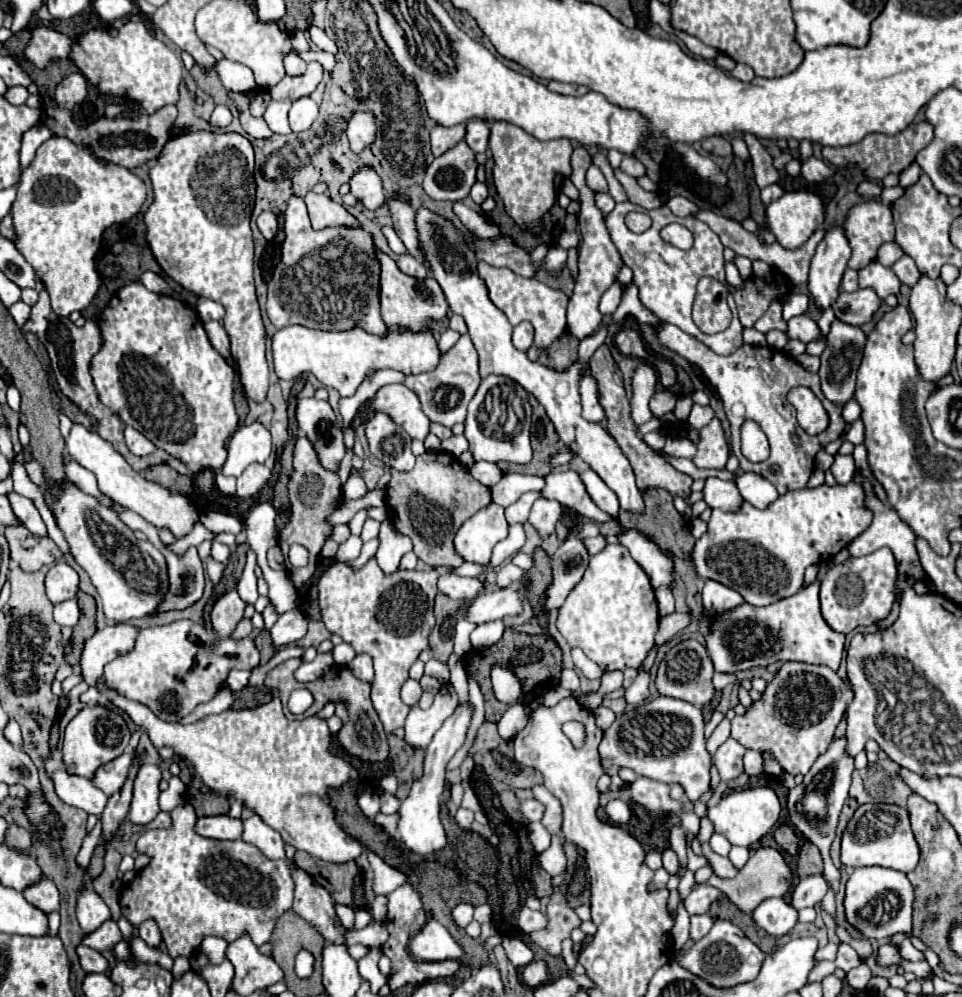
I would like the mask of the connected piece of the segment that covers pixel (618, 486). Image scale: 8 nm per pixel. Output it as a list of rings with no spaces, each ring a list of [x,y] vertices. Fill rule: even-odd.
[[[420,207],[416,211],[416,229],[422,241],[422,253],[430,263],[432,277],[440,283],[452,313],[460,315],[470,331],[470,339],[480,355],[480,375],[486,377],[490,373],[504,375],[520,383],[528,393],[532,393],[544,407],[554,423],[560,439],[570,445],[598,475],[600,479],[618,495],[620,507],[632,513],[644,513],[644,499],[636,487],[634,471],[626,459],[626,455],[618,449],[618,443],[612,439],[606,429],[598,423],[590,423],[580,415],[580,397],[578,397],[578,383],[580,383],[580,363],[574,363],[568,371],[554,371],[540,363],[534,363],[526,357],[524,351],[518,351],[512,343],[512,325],[506,315],[490,301],[486,283],[476,271],[478,257],[464,243],[464,235],[442,215],[430,211],[428,207]],[[438,233],[446,235],[446,243],[438,243]]]

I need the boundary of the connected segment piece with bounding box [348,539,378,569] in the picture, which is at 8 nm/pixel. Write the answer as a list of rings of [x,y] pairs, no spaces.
[[[372,539],[372,541],[368,541],[368,543],[364,543],[364,547],[362,547],[362,553],[360,553],[360,557],[358,559],[354,559],[354,561],[348,561],[348,565],[352,565],[352,567],[356,567],[356,569],[360,569],[374,553],[376,553],[376,549],[378,549],[378,539]]]

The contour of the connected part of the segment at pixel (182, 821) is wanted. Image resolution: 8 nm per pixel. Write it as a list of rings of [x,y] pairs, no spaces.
[[[180,803],[180,805],[170,813],[170,817],[172,817],[172,825],[170,825],[168,829],[150,829],[150,831],[146,831],[146,833],[142,833],[140,839],[136,841],[138,853],[148,855],[148,857],[150,857],[150,863],[132,879],[132,883],[126,883],[126,885],[122,887],[122,891],[120,891],[120,911],[122,911],[122,915],[124,915],[132,925],[140,925],[144,919],[154,919],[154,921],[158,923],[158,927],[160,927],[162,939],[164,939],[164,943],[166,943],[166,947],[168,947],[168,953],[170,953],[172,957],[178,957],[178,955],[190,957],[190,953],[200,947],[200,943],[202,943],[202,939],[204,939],[206,935],[222,937],[222,939],[226,939],[226,941],[230,943],[230,941],[236,941],[244,931],[248,931],[250,937],[252,937],[252,941],[254,941],[256,945],[264,945],[264,943],[270,939],[270,935],[272,935],[276,917],[282,915],[284,911],[288,911],[288,909],[292,907],[294,879],[292,879],[290,863],[288,863],[288,861],[270,861],[270,859],[266,859],[258,849],[254,849],[254,845],[244,843],[242,839],[236,839],[236,841],[216,841],[216,839],[206,839],[206,837],[198,835],[198,833],[194,831],[194,825],[196,825],[198,817],[196,817],[194,807],[192,807],[190,803]]]

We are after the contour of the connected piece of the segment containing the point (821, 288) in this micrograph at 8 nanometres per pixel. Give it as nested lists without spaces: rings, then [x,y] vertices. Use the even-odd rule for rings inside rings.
[[[840,225],[830,227],[812,257],[808,289],[818,307],[830,307],[838,297],[838,287],[850,259],[850,245]]]

